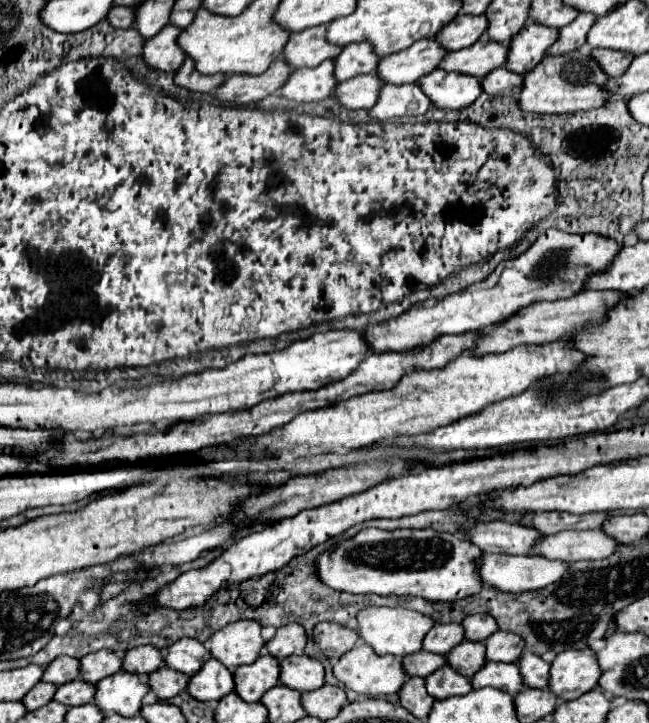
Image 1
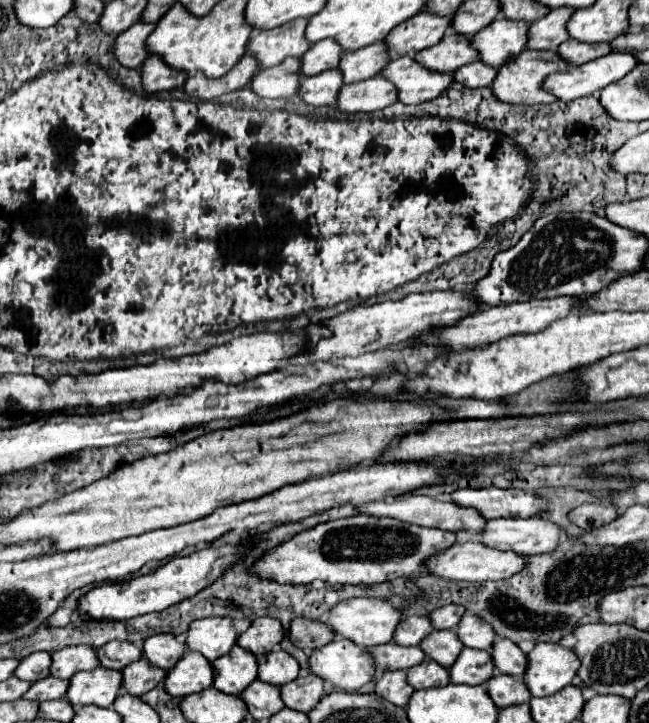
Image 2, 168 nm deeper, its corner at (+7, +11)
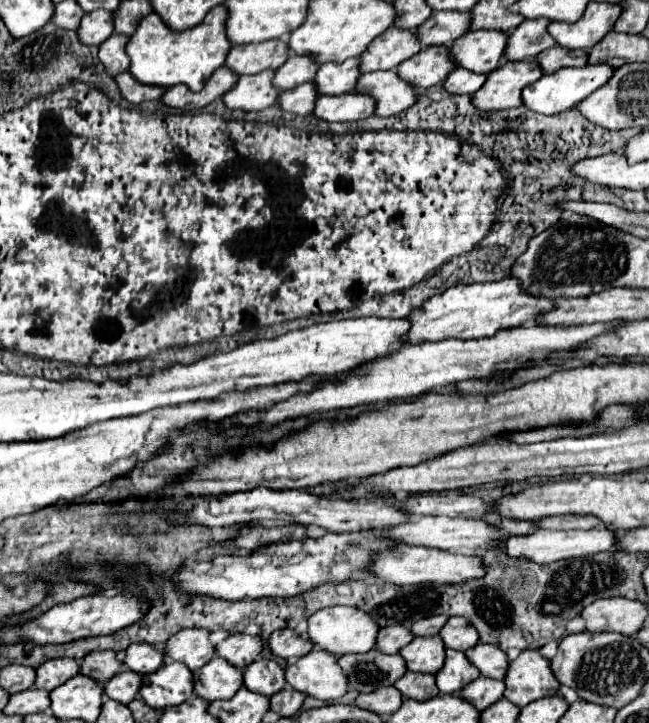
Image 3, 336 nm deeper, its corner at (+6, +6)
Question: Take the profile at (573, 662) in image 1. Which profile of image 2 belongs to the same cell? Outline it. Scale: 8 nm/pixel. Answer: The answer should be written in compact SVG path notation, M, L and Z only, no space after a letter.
M536 643L526 659L528 665L522 681L532 697L554 695L570 685L576 675L576 657L572 657L572 649L558 643Z

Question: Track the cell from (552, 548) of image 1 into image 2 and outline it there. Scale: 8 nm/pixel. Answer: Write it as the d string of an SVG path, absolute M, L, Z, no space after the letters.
M538 517L530 519L492 519L486 521L480 543L500 549L514 551L520 555L538 555L550 553L562 537L562 529L552 521L544 521Z

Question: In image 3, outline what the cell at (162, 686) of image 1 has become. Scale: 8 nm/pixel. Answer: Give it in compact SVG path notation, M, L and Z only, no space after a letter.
M121 670L105 684L105 694L117 702L129 704L141 690L141 682L143 678L139 674L131 674L131 670Z

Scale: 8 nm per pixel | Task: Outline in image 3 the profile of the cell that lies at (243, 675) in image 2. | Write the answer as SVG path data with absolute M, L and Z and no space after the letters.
M215 656L195 676L195 692L209 702L227 700L241 688L241 678L241 668L229 666L221 656Z

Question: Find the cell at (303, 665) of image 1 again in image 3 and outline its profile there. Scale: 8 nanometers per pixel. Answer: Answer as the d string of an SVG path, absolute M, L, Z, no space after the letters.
M259 658L245 668L245 688L263 696L273 696L285 688L285 670L275 660Z

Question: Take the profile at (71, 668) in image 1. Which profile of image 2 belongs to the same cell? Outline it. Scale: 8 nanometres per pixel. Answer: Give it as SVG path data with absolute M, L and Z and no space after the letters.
M32 653L28 657L24 657L20 661L20 665L16 667L14 671L14 677L22 679L22 681L38 681L38 679L44 679L48 677L48 669L50 669L50 653Z

